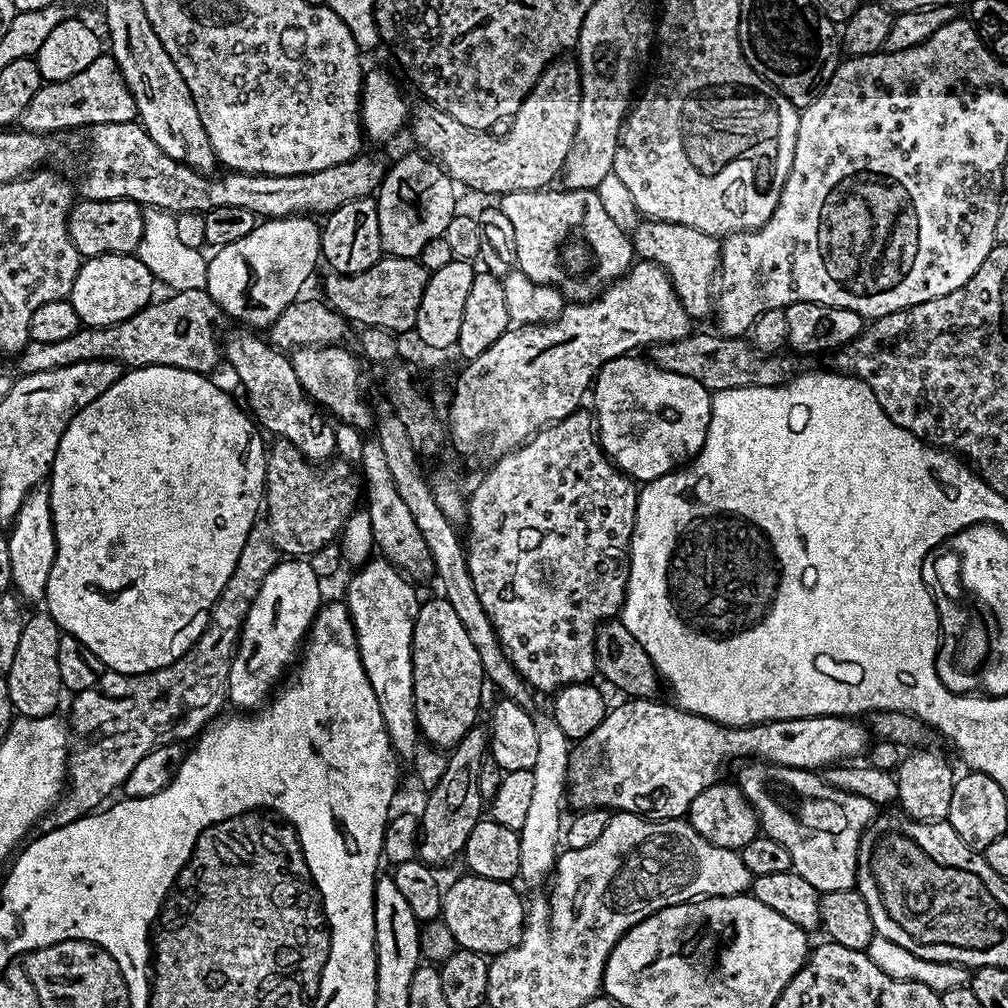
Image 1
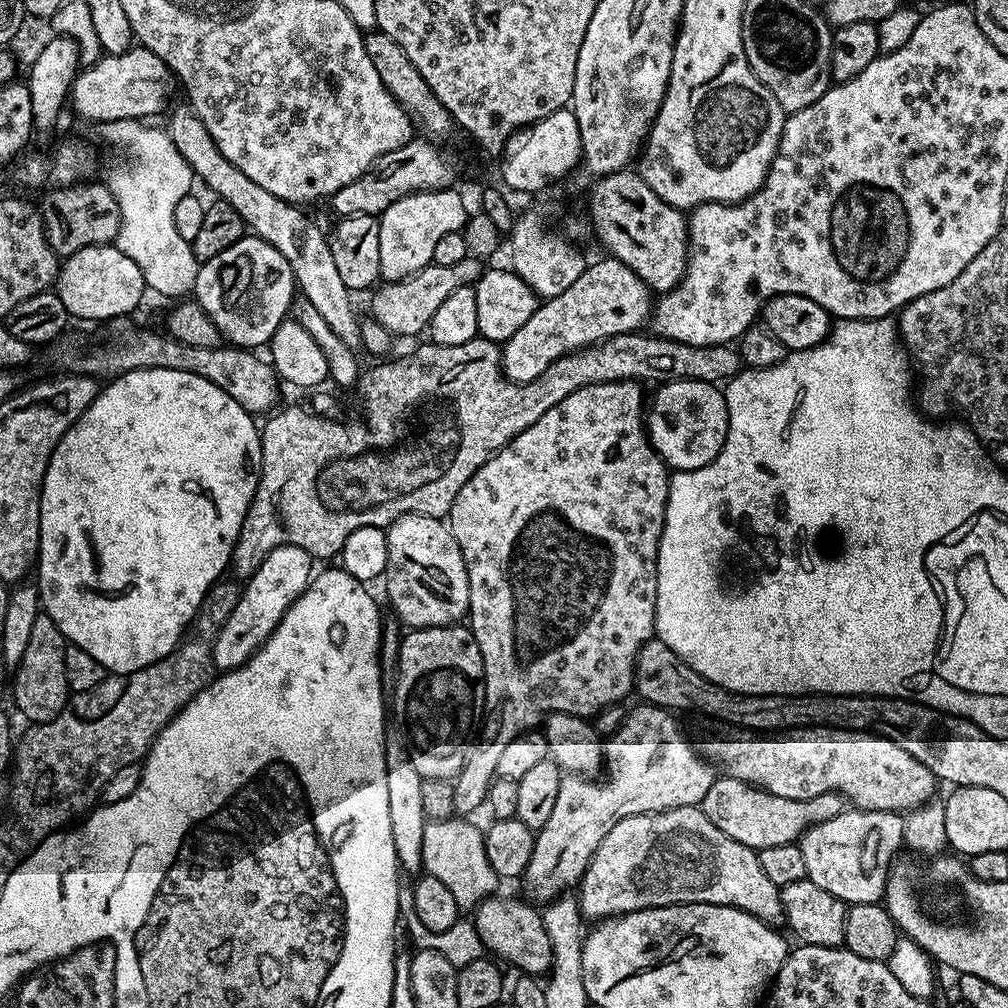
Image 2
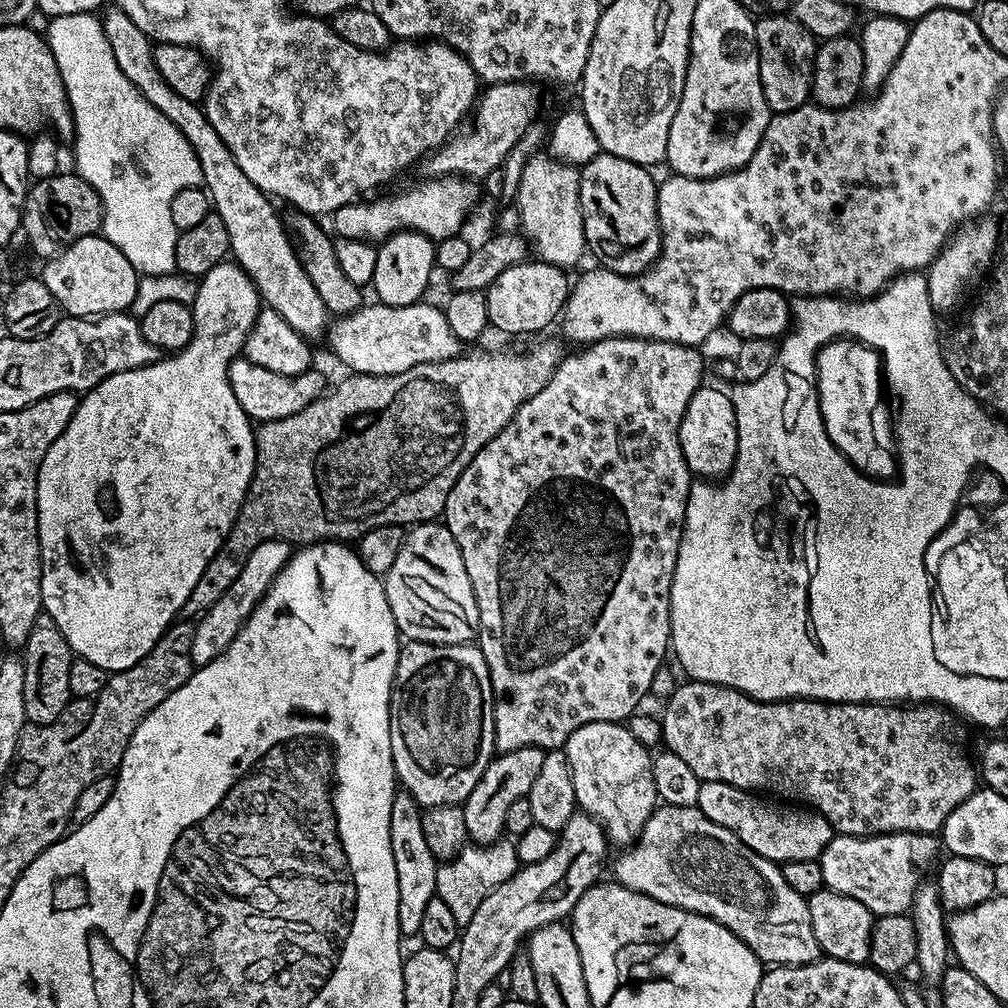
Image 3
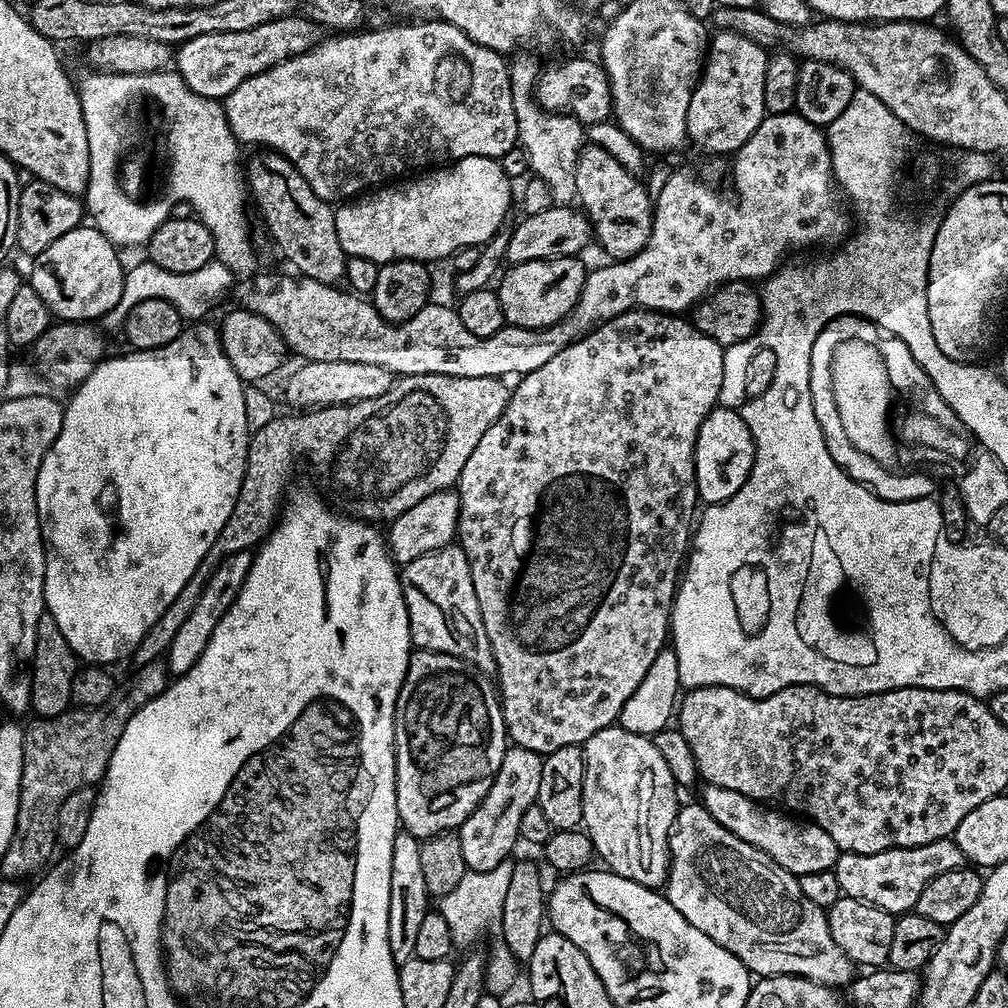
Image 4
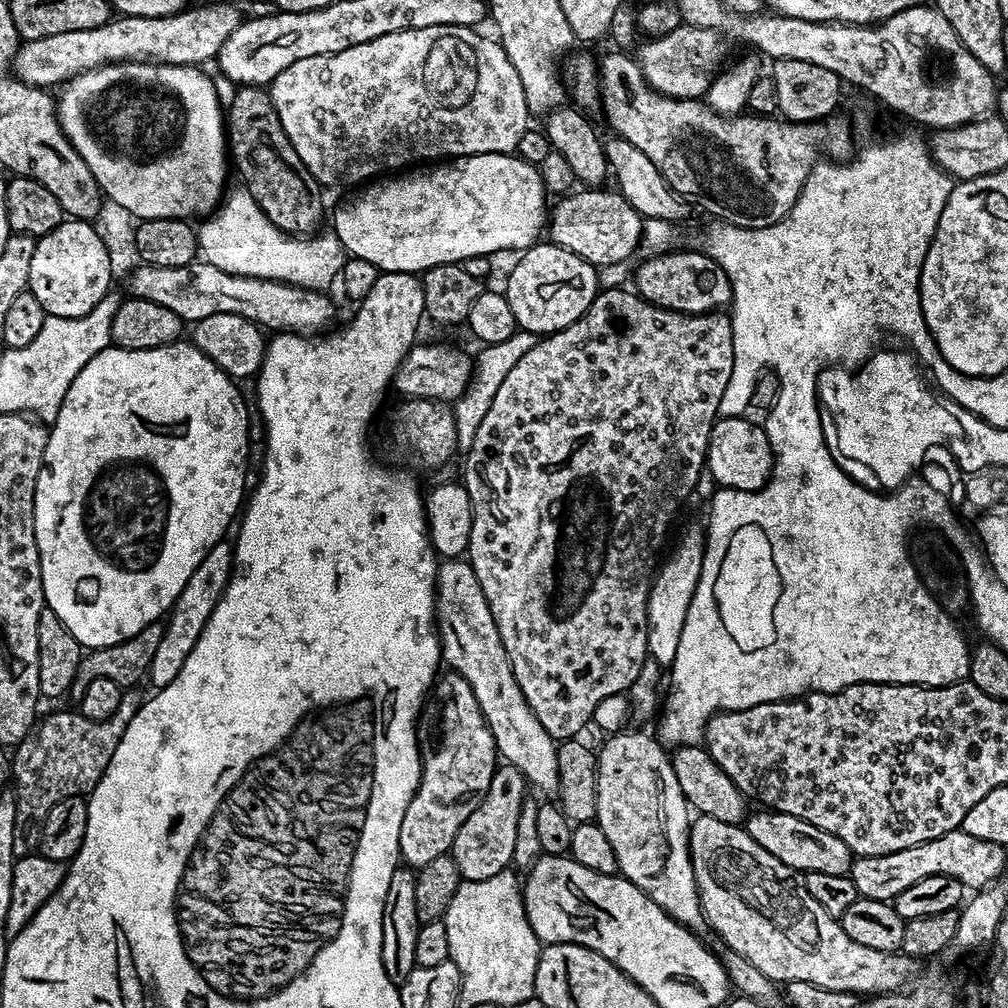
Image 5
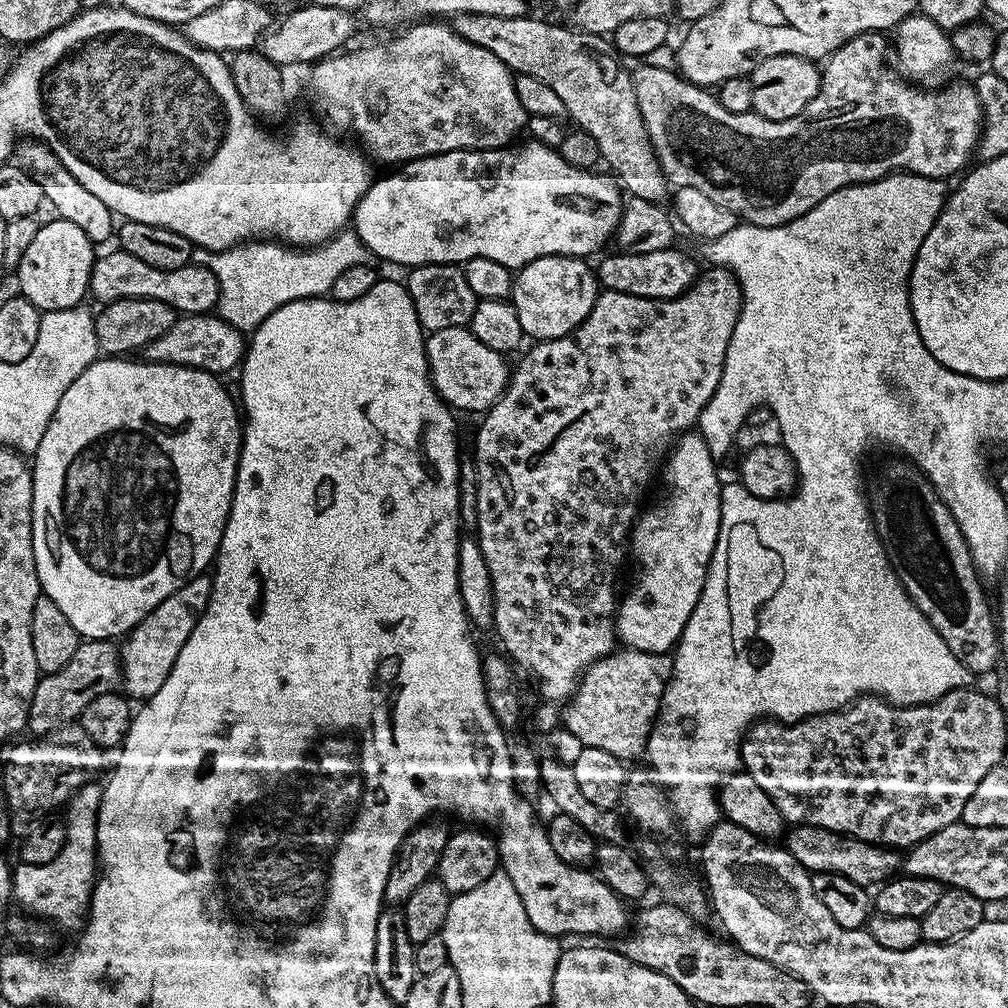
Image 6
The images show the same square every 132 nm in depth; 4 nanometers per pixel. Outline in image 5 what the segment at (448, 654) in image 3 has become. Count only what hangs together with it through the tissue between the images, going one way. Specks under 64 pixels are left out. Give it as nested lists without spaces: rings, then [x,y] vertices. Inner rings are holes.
[[[451,670],[445,671],[437,679],[431,689],[430,699],[420,709],[416,738],[420,745],[420,785],[414,798],[410,798],[410,806],[406,806],[402,830],[398,834],[401,861],[413,870],[426,866],[426,862],[434,862],[434,858],[451,853],[454,838],[458,830],[462,830],[462,822],[466,822],[466,818],[470,818],[470,814],[474,814],[474,810],[478,810],[486,798],[486,790],[490,790],[490,782],[498,767],[494,734],[490,732],[490,726],[478,706],[478,698],[474,698],[470,682]]]

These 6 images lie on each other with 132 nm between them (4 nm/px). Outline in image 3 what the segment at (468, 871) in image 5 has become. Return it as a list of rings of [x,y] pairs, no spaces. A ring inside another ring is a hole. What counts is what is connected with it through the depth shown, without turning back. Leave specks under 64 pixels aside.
[[[519,748],[513,752],[501,752],[489,762],[478,786],[470,790],[462,805],[468,839],[473,845],[494,844],[505,835],[506,810],[510,810],[511,803],[527,797],[530,786],[534,786],[534,778],[538,778],[544,753],[543,748]]]

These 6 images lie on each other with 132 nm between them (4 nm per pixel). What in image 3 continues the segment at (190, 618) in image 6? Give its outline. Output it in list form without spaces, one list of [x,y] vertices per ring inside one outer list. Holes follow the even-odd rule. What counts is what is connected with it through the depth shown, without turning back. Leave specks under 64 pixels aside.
[[[267,540],[254,546],[254,554],[246,558],[246,566],[242,566],[242,574],[238,574],[234,586],[230,586],[230,590],[226,590],[226,594],[222,594],[222,598],[218,598],[218,602],[214,602],[214,606],[207,608],[204,615],[195,621],[196,629],[190,646],[193,665],[214,662],[218,654],[228,649],[238,630],[242,630],[242,626],[256,609],[256,603],[264,597],[274,578],[284,569],[285,562],[292,557],[293,551],[293,545],[287,540]]]

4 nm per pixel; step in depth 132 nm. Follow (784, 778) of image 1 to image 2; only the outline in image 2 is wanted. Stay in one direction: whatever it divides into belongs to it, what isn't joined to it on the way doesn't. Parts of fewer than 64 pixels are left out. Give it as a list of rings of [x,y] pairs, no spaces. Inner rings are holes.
[[[846,810],[830,822],[816,824],[804,831],[798,841],[806,857],[808,879],[822,890],[830,890],[839,900],[854,904],[883,901],[889,871],[904,848],[904,816],[898,812],[861,812]]]

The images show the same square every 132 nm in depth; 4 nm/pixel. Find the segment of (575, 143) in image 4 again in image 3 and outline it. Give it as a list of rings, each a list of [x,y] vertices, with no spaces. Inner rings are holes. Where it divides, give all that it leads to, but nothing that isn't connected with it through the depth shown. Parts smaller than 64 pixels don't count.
[[[551,154],[531,156],[522,170],[514,207],[520,212],[523,235],[539,259],[571,270],[586,256],[584,219],[580,209],[580,168],[577,165],[565,164]]]

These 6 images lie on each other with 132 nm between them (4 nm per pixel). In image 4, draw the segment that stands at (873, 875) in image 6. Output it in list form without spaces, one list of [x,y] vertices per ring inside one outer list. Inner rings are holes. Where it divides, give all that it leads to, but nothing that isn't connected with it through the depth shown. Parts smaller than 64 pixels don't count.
[[[704,784],[702,790],[702,803],[714,822],[726,826],[726,830],[742,838],[742,842],[750,842],[750,846],[765,852],[771,860],[778,862],[778,866],[782,866],[793,876],[799,878],[818,870],[831,872],[835,869],[841,850],[834,838],[830,838],[830,834],[822,830],[822,826],[807,818],[797,818],[787,811],[777,810],[759,800],[751,800],[746,794],[738,794],[738,790],[726,790],[713,784]]]

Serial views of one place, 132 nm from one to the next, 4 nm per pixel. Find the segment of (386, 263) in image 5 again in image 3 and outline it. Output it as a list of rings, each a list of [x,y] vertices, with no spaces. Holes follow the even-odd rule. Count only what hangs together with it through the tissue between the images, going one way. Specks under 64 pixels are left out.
[[[437,176],[421,179],[421,184],[384,196],[373,204],[353,202],[331,213],[330,220],[336,227],[335,235],[341,240],[354,238],[369,242],[383,242],[395,232],[420,232],[439,242],[457,235],[464,221],[478,201],[478,184],[475,179],[462,176]]]

